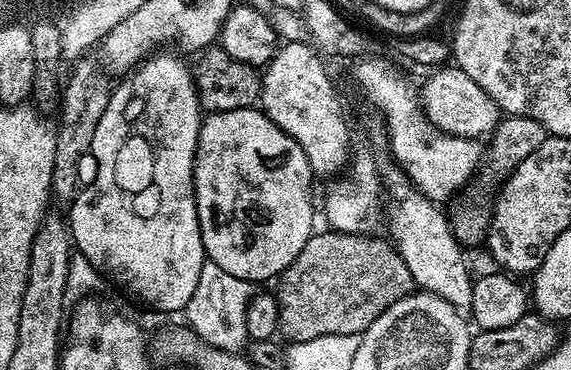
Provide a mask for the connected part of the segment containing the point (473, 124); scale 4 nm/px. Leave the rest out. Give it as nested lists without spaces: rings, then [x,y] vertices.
[[[442,65],[431,70],[426,84],[420,87],[420,98],[422,101],[422,112],[436,129],[440,129],[449,135],[456,137],[468,137],[469,139],[481,140],[489,136],[494,126],[498,124],[500,112],[496,101],[464,73],[457,65]]]

